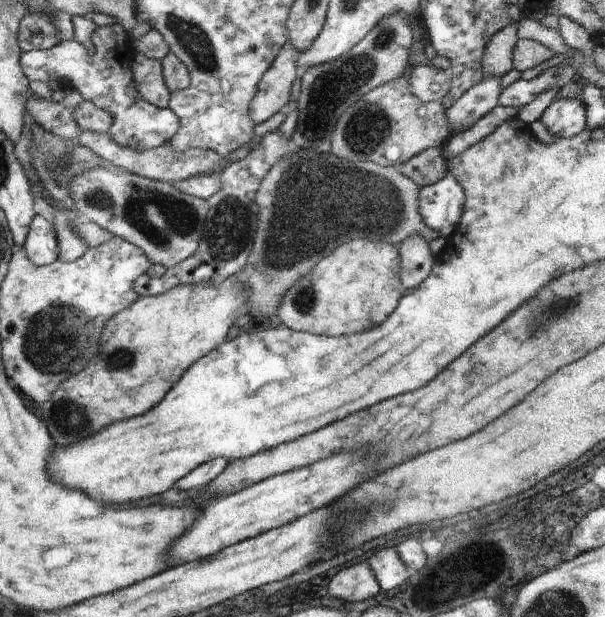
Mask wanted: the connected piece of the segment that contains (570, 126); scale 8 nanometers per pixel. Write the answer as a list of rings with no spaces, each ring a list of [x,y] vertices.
[[[555,98],[545,109],[540,121],[555,138],[571,138],[588,127],[586,106],[580,98]]]

